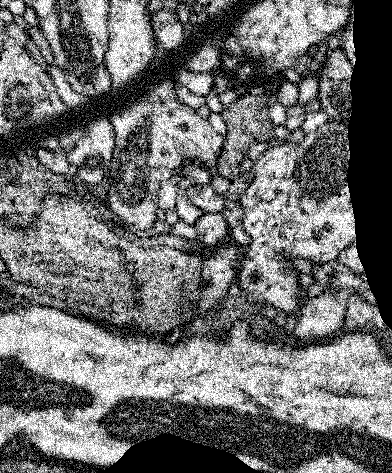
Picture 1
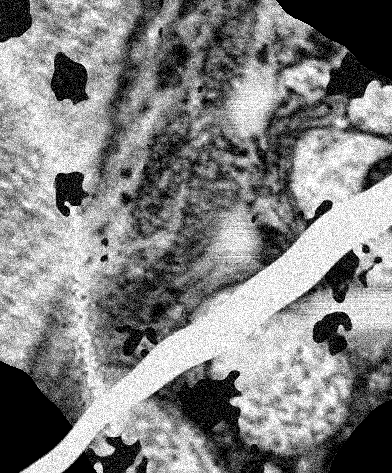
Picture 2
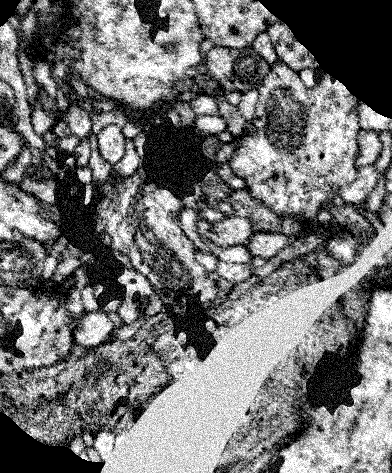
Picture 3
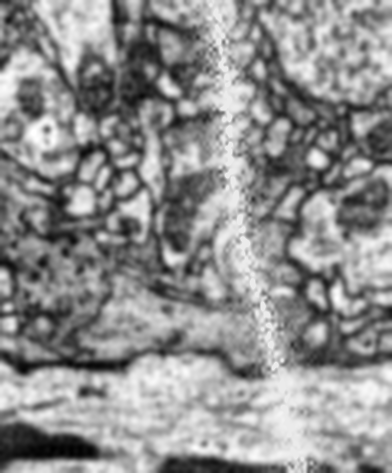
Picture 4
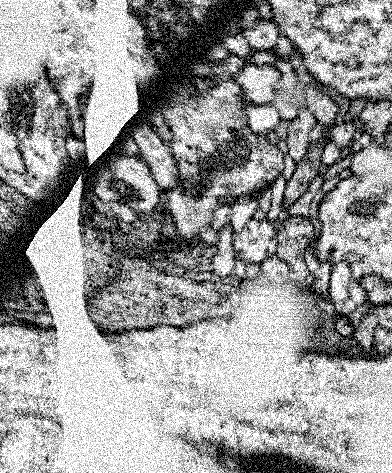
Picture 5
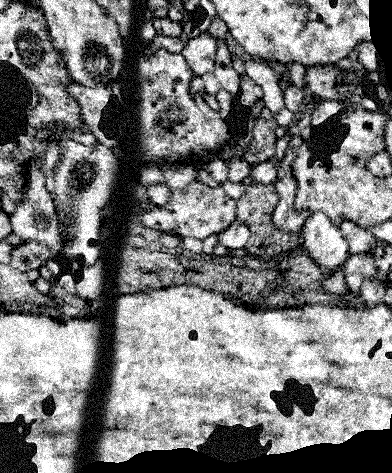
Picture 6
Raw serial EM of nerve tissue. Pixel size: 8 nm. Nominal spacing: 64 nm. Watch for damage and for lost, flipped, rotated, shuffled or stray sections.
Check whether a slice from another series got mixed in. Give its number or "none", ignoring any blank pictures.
2

